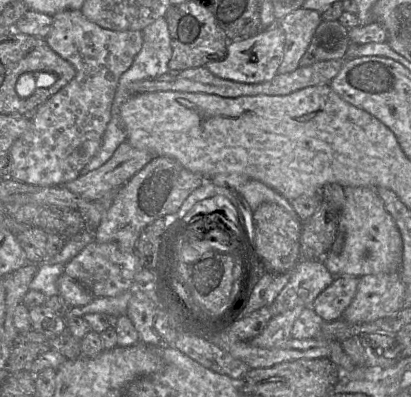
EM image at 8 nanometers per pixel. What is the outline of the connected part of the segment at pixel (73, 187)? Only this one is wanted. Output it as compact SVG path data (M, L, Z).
M125 140L105 164L64 186L83 199L96 201L109 191L117 191L155 157L160 156L136 149Z

